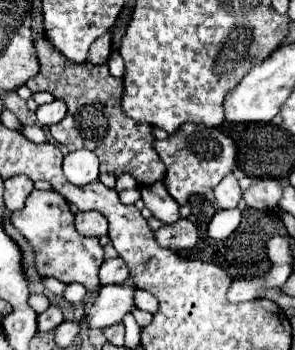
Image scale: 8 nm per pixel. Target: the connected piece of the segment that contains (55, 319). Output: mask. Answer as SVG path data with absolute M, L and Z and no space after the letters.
M50 306L46 312L40 314L40 318L38 318L38 330L40 332L50 332L56 326L60 326L62 322L64 322L62 310L58 306Z

